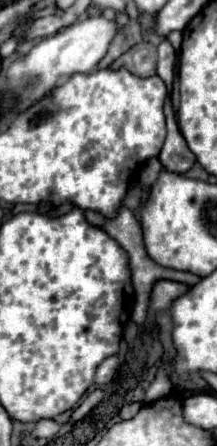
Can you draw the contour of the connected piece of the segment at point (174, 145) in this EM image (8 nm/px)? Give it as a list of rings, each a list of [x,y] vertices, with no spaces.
[[[166,99],[164,115],[166,115],[166,125],[168,125],[168,135],[166,135],[166,141],[164,141],[164,147],[162,147],[160,155],[158,155],[158,159],[160,159],[160,163],[162,163],[162,167],[166,171],[186,173],[196,163],[196,157],[188,149],[182,133],[178,131],[178,125],[174,121],[174,111],[172,111],[172,105],[170,105],[170,99]]]

